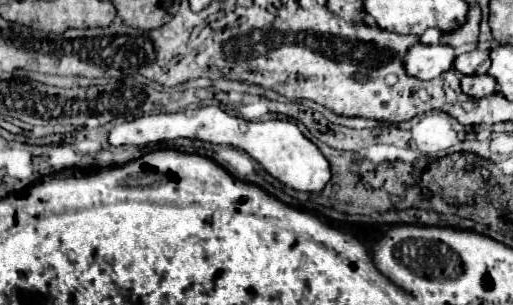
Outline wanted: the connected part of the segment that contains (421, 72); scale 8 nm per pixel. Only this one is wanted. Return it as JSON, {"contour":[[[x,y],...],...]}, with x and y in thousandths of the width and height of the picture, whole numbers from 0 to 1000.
{"contour":[[[807,144],[807,157],[799,157],[791,184],[784,184],[784,216],[791,223],[795,249],[807,249],[815,262],[842,262],[862,236],[881,230],[885,190],[889,177],[877,151]]]}

